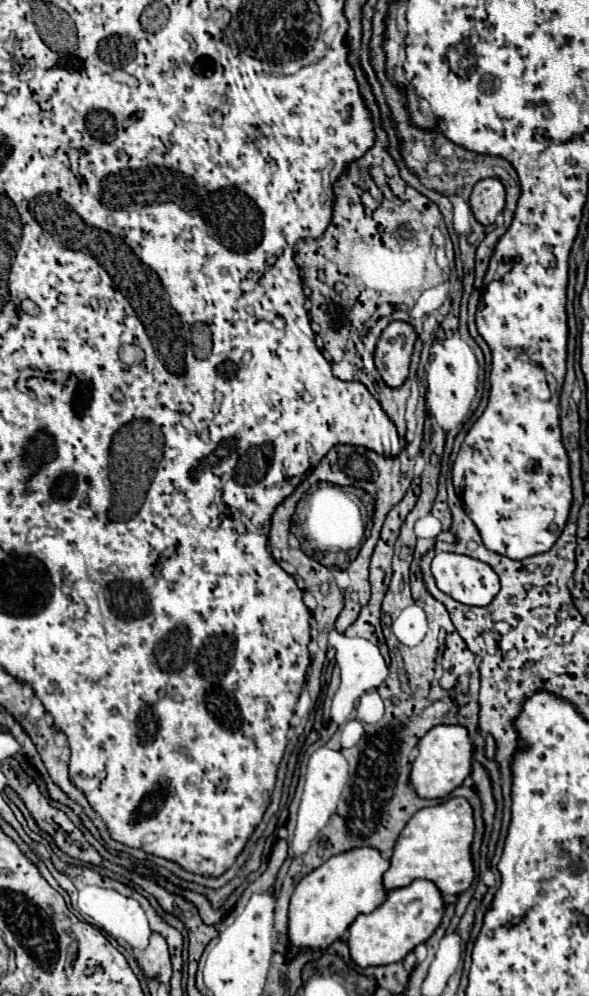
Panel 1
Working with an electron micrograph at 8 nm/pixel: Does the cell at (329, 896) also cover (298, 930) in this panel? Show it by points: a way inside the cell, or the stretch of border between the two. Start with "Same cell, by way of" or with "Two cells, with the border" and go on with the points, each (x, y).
Same cell, by way of (314, 914)

